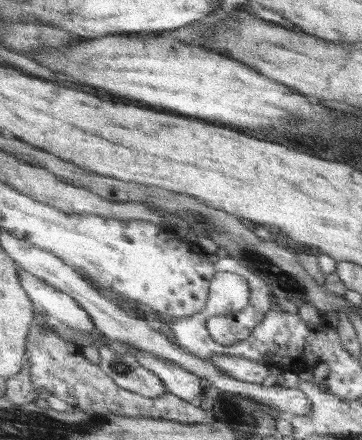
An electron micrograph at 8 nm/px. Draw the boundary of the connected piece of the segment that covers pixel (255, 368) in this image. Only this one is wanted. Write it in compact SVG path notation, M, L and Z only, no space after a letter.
M215 354L206 360L212 361L219 371L247 383L262 385L272 381L269 366L247 358L230 354Z

